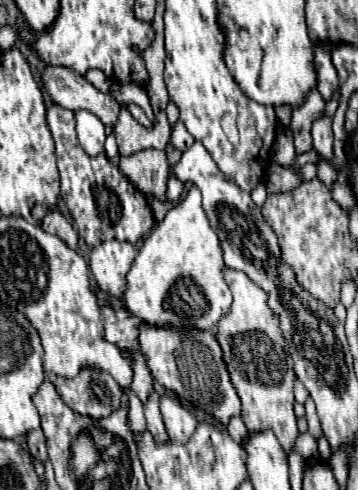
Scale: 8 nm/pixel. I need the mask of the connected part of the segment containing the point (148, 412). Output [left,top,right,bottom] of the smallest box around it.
[144,391,168,441]

